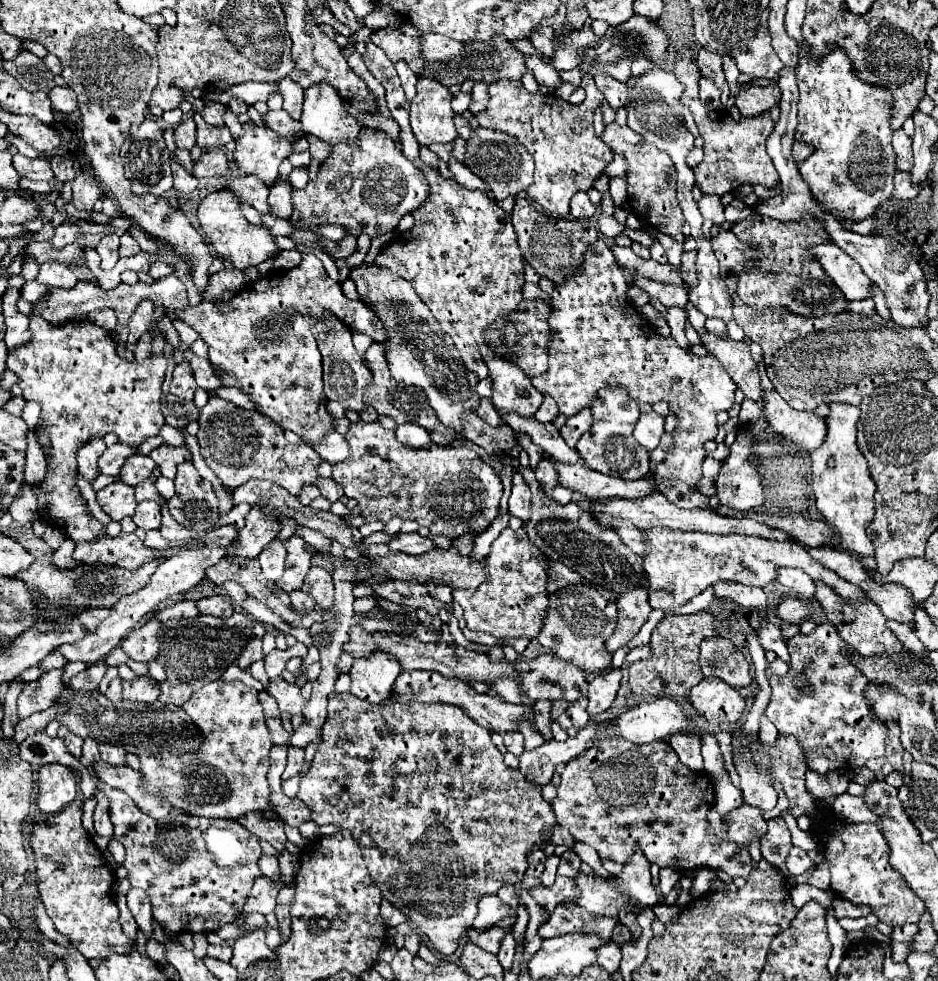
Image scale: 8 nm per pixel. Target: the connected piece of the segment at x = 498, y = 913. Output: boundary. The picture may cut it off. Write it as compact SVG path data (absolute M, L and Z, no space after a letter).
M496 895L482 897L478 901L478 915L476 915L474 923L472 923L472 929L476 929L476 931L488 931L500 919L504 919L508 913L512 913L512 909L508 905L504 905Z

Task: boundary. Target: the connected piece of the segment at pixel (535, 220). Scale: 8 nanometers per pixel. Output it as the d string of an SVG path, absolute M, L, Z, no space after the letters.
M518 195L516 205L512 209L512 225L516 229L524 261L530 263L538 271L538 275L548 277L554 283L574 273L574 269L578 269L578 265L582 263L584 249L588 249L588 245L598 239L598 231L590 221L568 221L568 219L548 217L536 211L534 205L522 195Z

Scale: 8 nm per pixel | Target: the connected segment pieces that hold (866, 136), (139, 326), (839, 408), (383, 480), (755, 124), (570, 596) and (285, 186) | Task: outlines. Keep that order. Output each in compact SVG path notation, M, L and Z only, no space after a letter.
M800 47L800 61L796 65L800 101L798 101L798 127L794 139L812 143L814 153L798 163L802 179L808 183L810 191L828 207L838 211L842 217L864 221L868 219L884 201L890 199L890 189L894 187L892 177L896 171L896 155L892 151L892 129L890 129L890 93L884 89L866 85L854 77L850 59L840 51L832 49L822 63L812 63L806 51Z
M144 299L144 301L136 307L136 311L132 313L130 323L128 323L128 327L130 327L130 337L128 337L128 341L130 341L132 345L140 339L142 333L148 331L148 323L150 323L152 311L154 311L154 303L152 303L150 299Z
M830 403L826 417L826 441L810 451L812 467L812 489L816 495L816 507L824 519L838 531L840 547L854 551L856 555L874 555L874 547L866 537L866 523L874 517L874 491L876 485L868 473L864 455L856 445L856 423L860 409L846 403Z
M378 421L352 423L344 439L350 445L350 455L344 461L332 465L332 479L344 489L344 495L348 499L356 499L360 515L368 523L400 517L402 521L408 519L416 521L418 525L426 527L432 535L458 539L466 533L478 535L486 531L496 519L498 503L502 497L502 481L474 449L466 445L450 445L450 447L430 445L426 449L410 449L396 439L394 431L386 431Z
M680 59L672 73L678 77L678 81L686 87L682 95L682 105L690 109L694 115L694 121L700 129L700 137L704 139L704 159L694 169L696 185L702 189L702 193L708 195L724 195L738 191L742 185L764 185L766 189L776 189L780 185L778 171L774 169L774 163L770 161L766 153L766 137L774 129L774 121L770 113L762 113L758 117L742 117L738 123L732 117L724 117L726 111L720 109L708 109L700 103L698 97L698 79L700 71L696 67L694 59Z
M576 585L568 587L564 593L560 593L556 609L550 607L544 627L540 631L540 645L552 649L554 657L566 663L572 663L574 667L582 669L586 675L596 677L600 673L610 671L612 667L612 653L606 649L606 641L610 633L616 629L618 613L616 605L606 601L594 587L590 585Z
M280 179L272 189L270 189L270 197L268 203L272 207L272 213L280 215L280 217L290 217L292 215L292 185L288 179Z

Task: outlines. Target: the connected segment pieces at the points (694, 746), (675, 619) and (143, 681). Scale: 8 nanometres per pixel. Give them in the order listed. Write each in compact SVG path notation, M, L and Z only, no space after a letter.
M674 733L670 737L670 745L674 747L676 755L684 765L688 765L695 772L701 772L701 746L698 735L694 733Z
M700 611L692 615L674 615L663 618L654 629L652 635L652 655L648 659L640 659L628 669L628 683L634 695L638 697L688 697L690 689L702 681L702 671L698 665L700 643L706 637L716 637L715 617Z
M138 675L132 681L124 681L124 699L150 703L160 697L160 687L150 675Z

